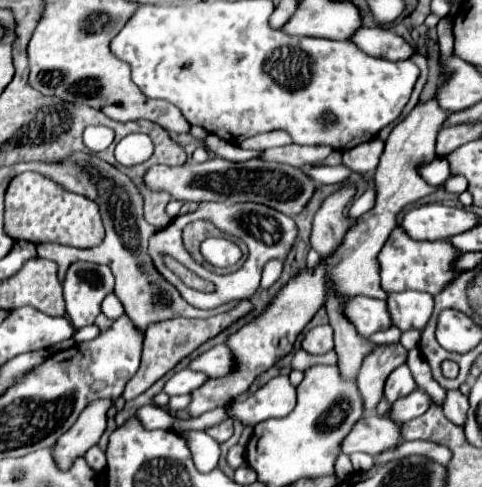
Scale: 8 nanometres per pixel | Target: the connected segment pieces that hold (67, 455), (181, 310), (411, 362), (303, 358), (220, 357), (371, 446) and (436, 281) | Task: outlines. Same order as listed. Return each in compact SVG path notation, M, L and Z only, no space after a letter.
M105 400L91 402L91 406L83 410L77 422L57 440L53 446L53 460L59 470L69 470L77 458L85 456L85 452L99 442L107 424L105 414L111 406L113 402Z
M79 152L79 154L73 154L67 162L45 166L45 170L47 170L47 178L53 180L55 184L59 184L61 188L65 188L67 192L75 192L85 198L91 198L101 210L105 232L107 232L105 240L91 250L69 248L63 244L39 244L37 246L37 252L41 258L51 258L57 262L58 279L61 283L65 278L69 264L73 264L73 262L109 264L115 274L115 280L117 280L115 282L115 296L123 304L125 314L135 324L139 334L145 334L147 326L155 324L155 322L163 322L163 320L171 320L171 318L179 318L179 316L209 318L209 316L227 312L237 306L237 302L229 302L229 304L219 306L215 310L193 308L181 298L181 294L175 290L175 286L171 286L155 270L151 256L147 252L147 240L151 238L155 228L151 224L147 224L143 218L143 196L141 196L139 188L131 182L131 178L127 178L115 166L103 162L101 158L97 158L93 154L89 156L89 154Z
M417 348L409 352L407 366L411 368L411 374L413 374L413 378L415 378L417 386L419 386L419 388L423 388L423 390L427 390L427 394L431 394L431 396L433 396L433 402L435 402L435 404L443 406L445 396L447 396L447 390L445 390L445 388L441 388L441 386L433 380L433 376L431 376L431 368L427 366L425 358L421 356L421 352L419 352Z
M297 350L293 354L293 360L291 360L291 368L293 370L307 370L307 368L317 366L317 364L335 364L335 352L331 350L329 354L313 356L313 354L307 354L303 350Z
M221 344L221 346L211 348L209 352L201 354L199 358L195 358L189 364L189 368L205 372L211 378L221 378L221 376L231 374L231 370L235 370L235 358L231 358L231 356L233 356L233 352L229 350L229 346Z
M373 414L371 418L361 418L351 434L343 440L343 452L365 452L377 456L385 450L395 448L401 442L401 424L387 418Z
M397 226L379 254L381 286L387 292L419 290L437 296L459 276L459 272L455 270L457 256L459 250L451 242L419 242L413 240L401 226Z

